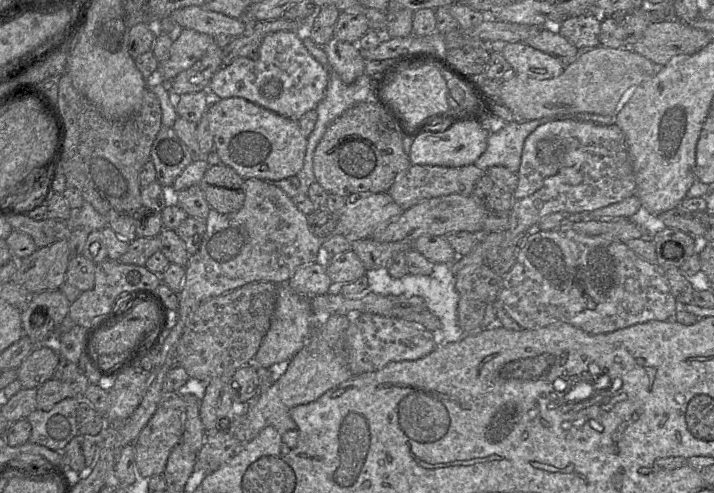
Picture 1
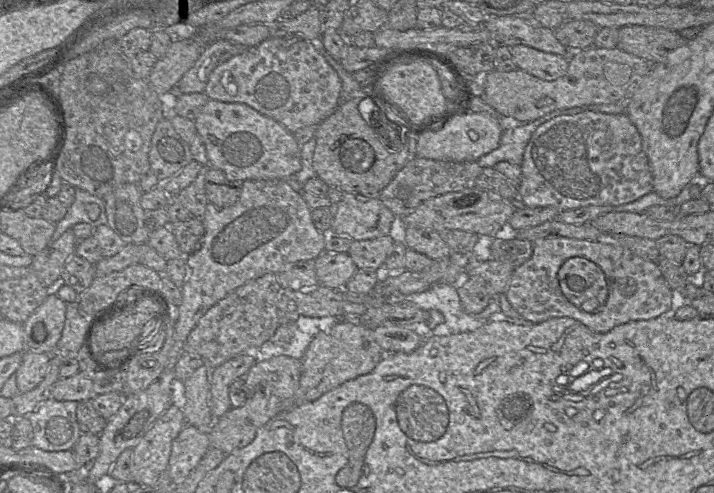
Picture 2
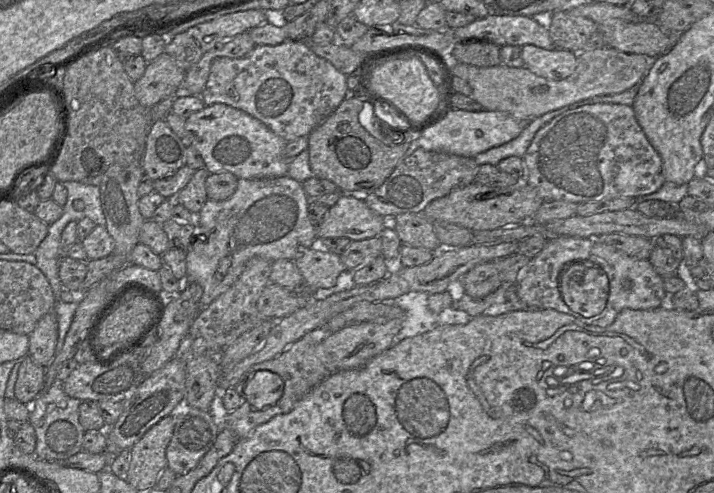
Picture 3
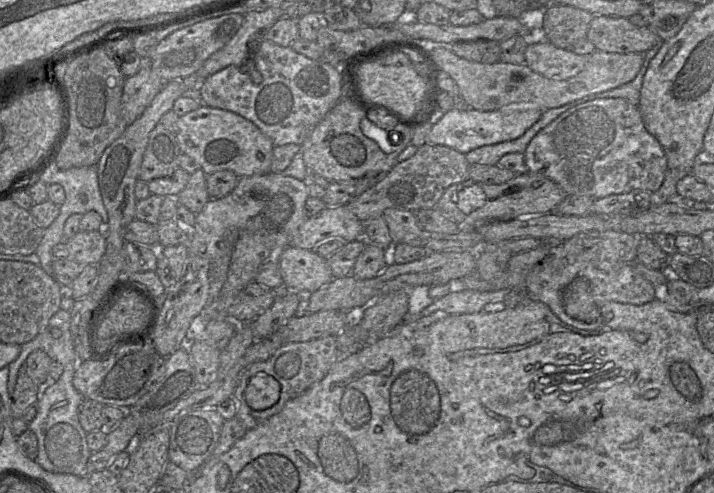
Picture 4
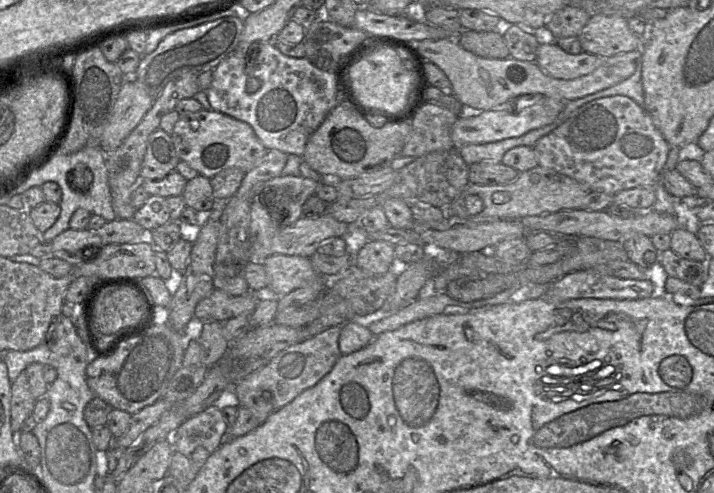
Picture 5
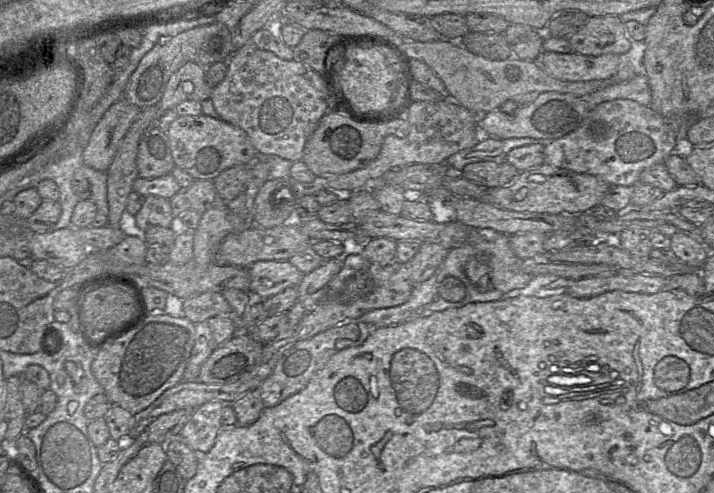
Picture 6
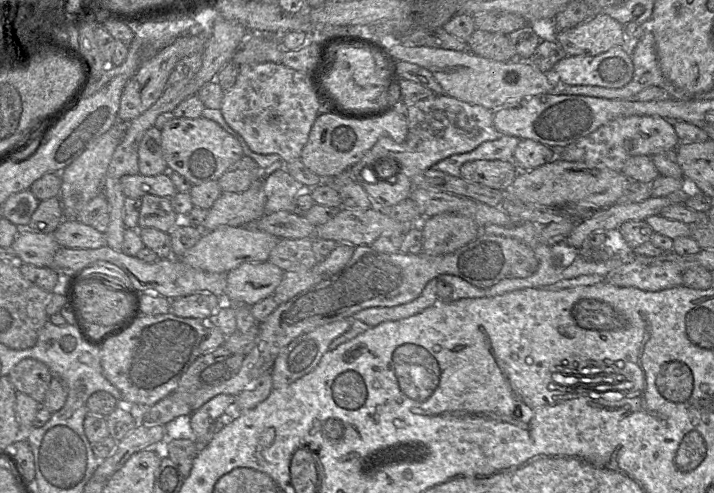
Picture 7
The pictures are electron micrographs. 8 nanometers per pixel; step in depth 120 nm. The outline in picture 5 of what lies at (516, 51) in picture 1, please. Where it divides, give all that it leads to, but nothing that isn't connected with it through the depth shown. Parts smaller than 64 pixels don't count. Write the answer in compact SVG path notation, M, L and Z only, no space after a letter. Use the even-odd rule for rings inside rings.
M548 41L538 46L535 63L545 75L573 80L592 73L602 64L602 59L586 52L571 55L556 42Z

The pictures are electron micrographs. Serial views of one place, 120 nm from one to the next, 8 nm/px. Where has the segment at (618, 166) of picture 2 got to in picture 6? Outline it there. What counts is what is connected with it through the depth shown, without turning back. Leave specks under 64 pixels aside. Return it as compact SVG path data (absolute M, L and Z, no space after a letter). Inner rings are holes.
M616 99L598 104L589 110L584 121L569 134L546 143L545 163L557 168L600 177L611 186L634 186L640 174L664 160L677 149L674 130L660 114L650 106L643 106L628 99Z

